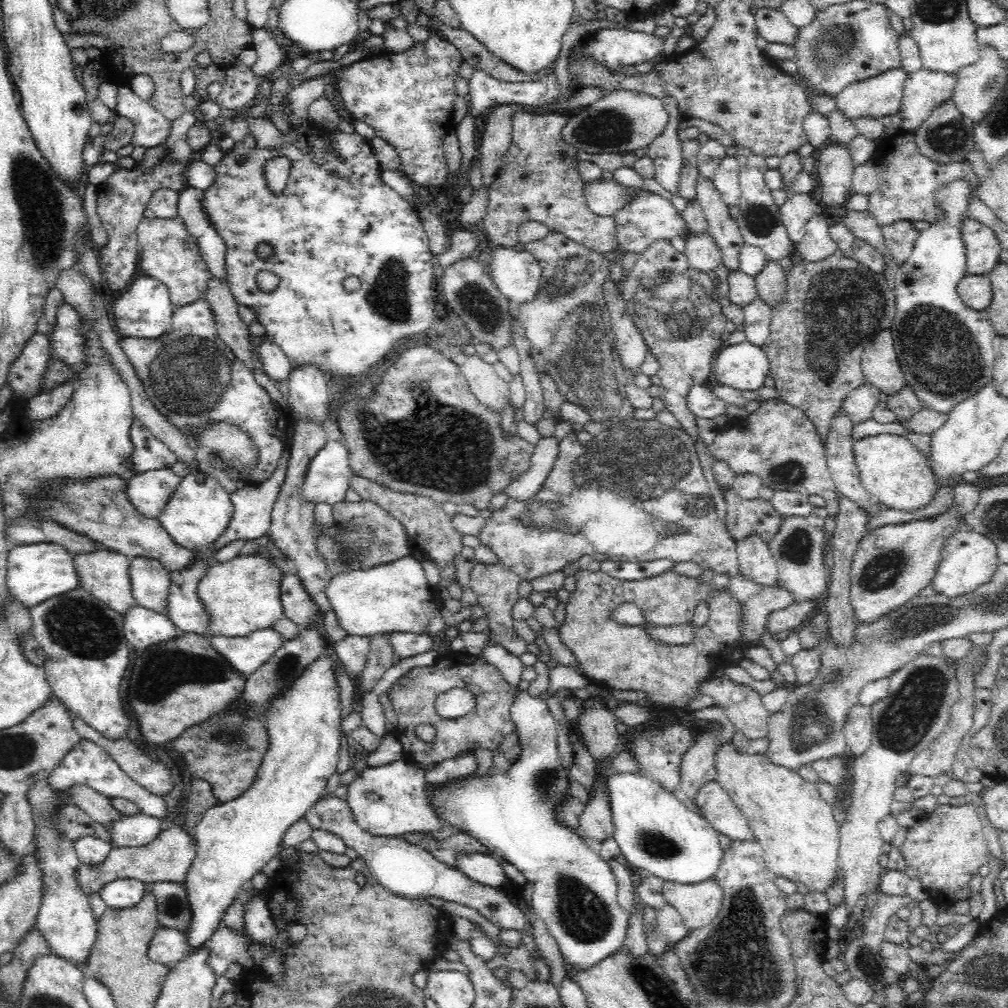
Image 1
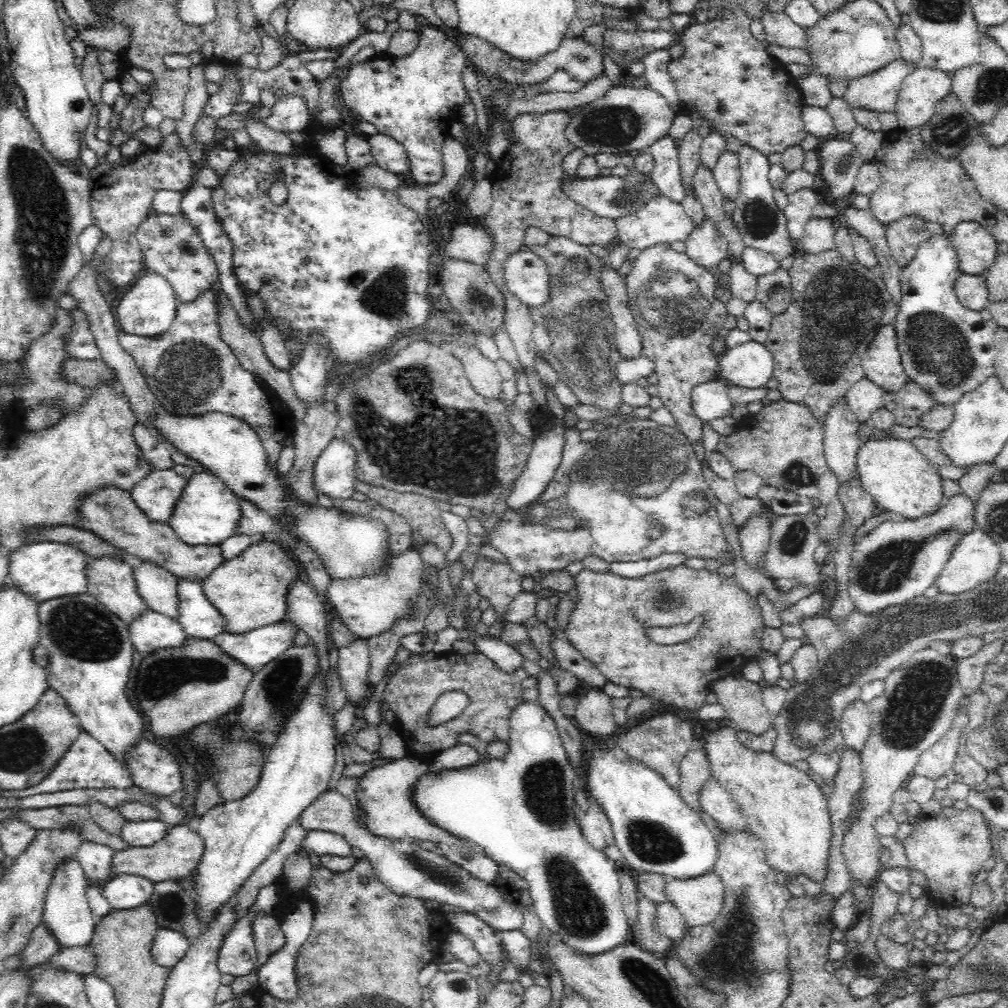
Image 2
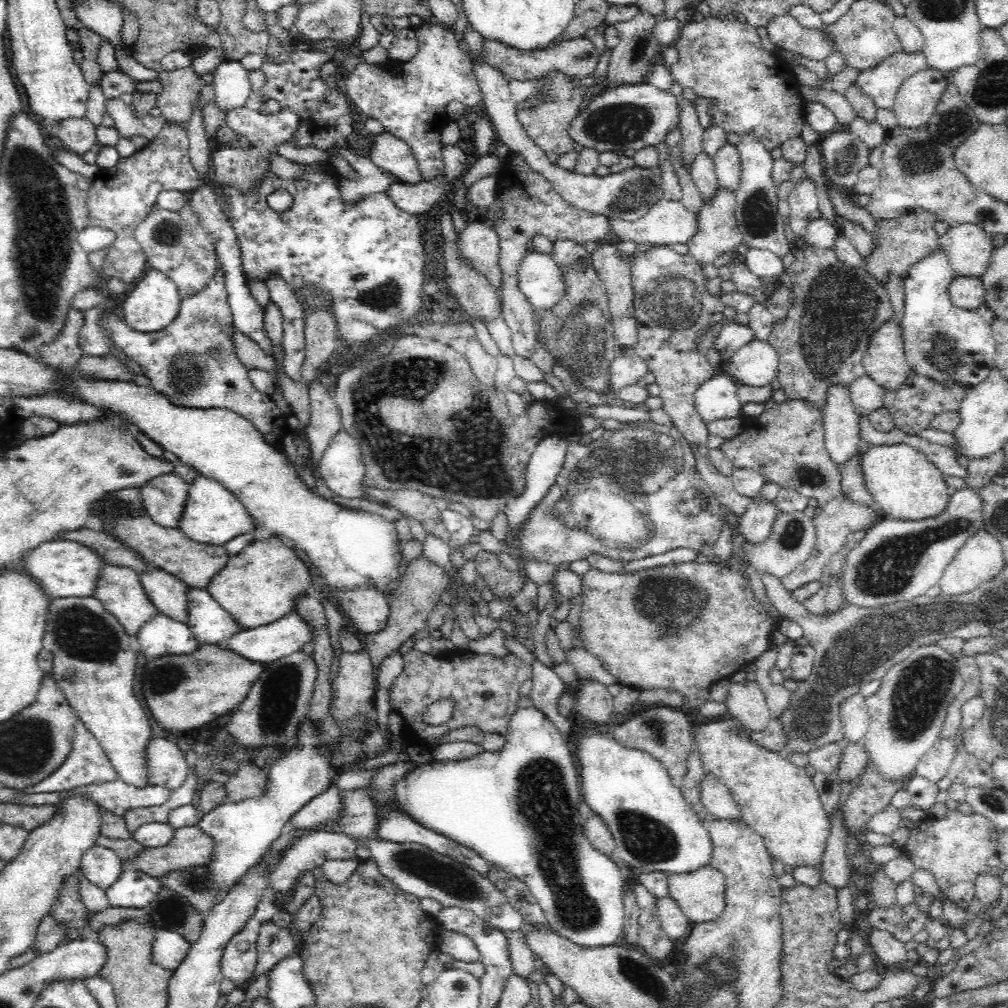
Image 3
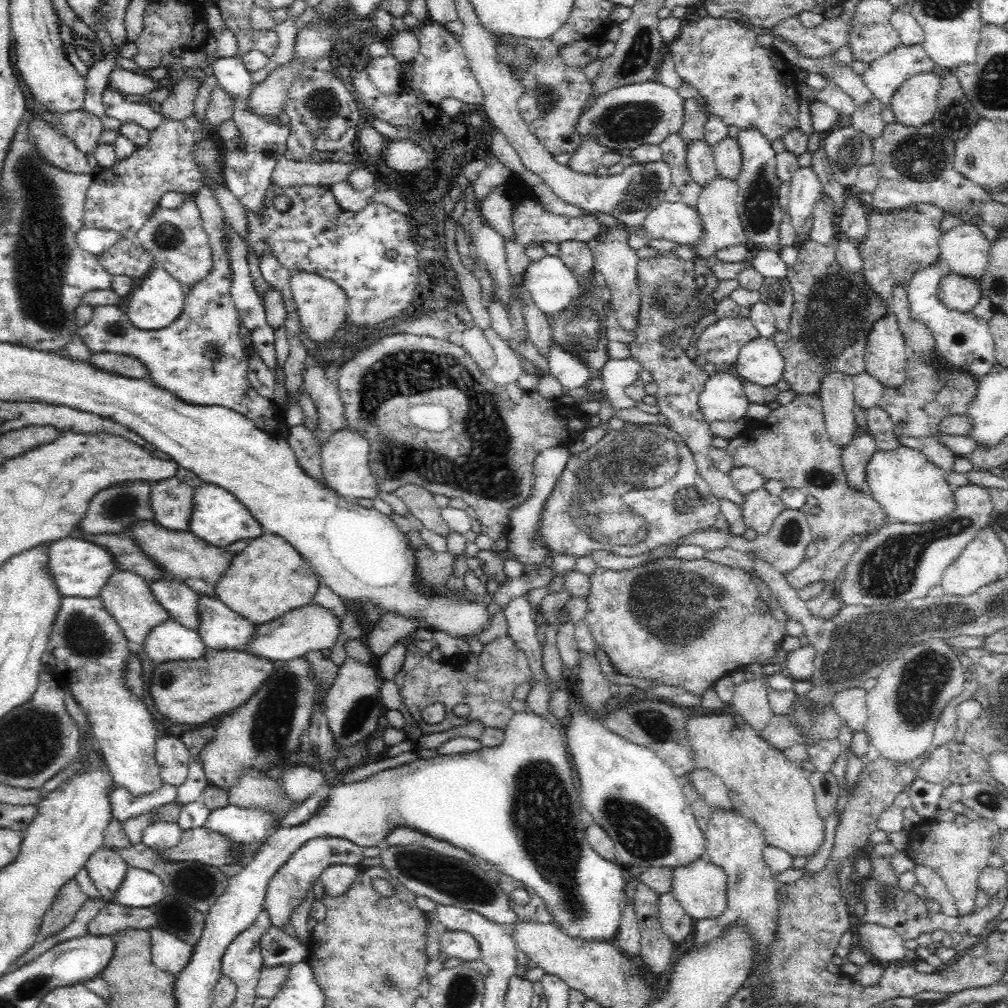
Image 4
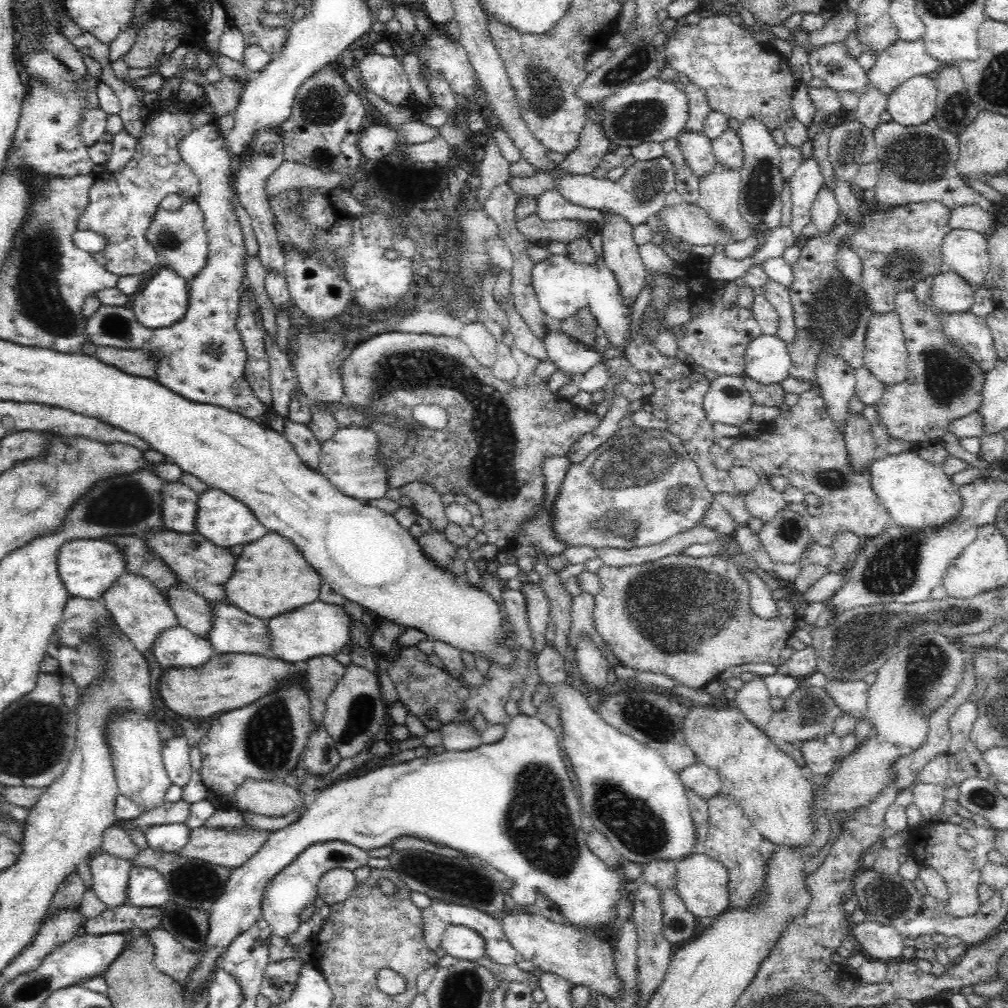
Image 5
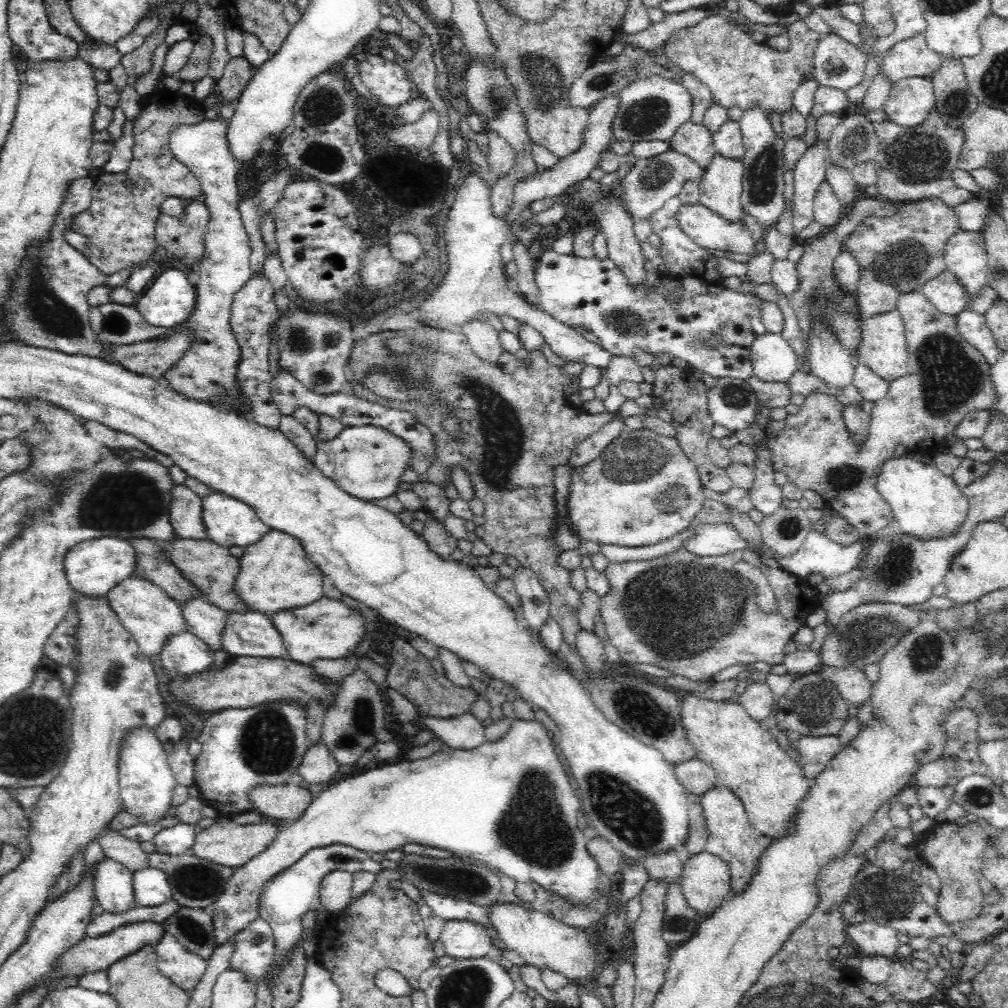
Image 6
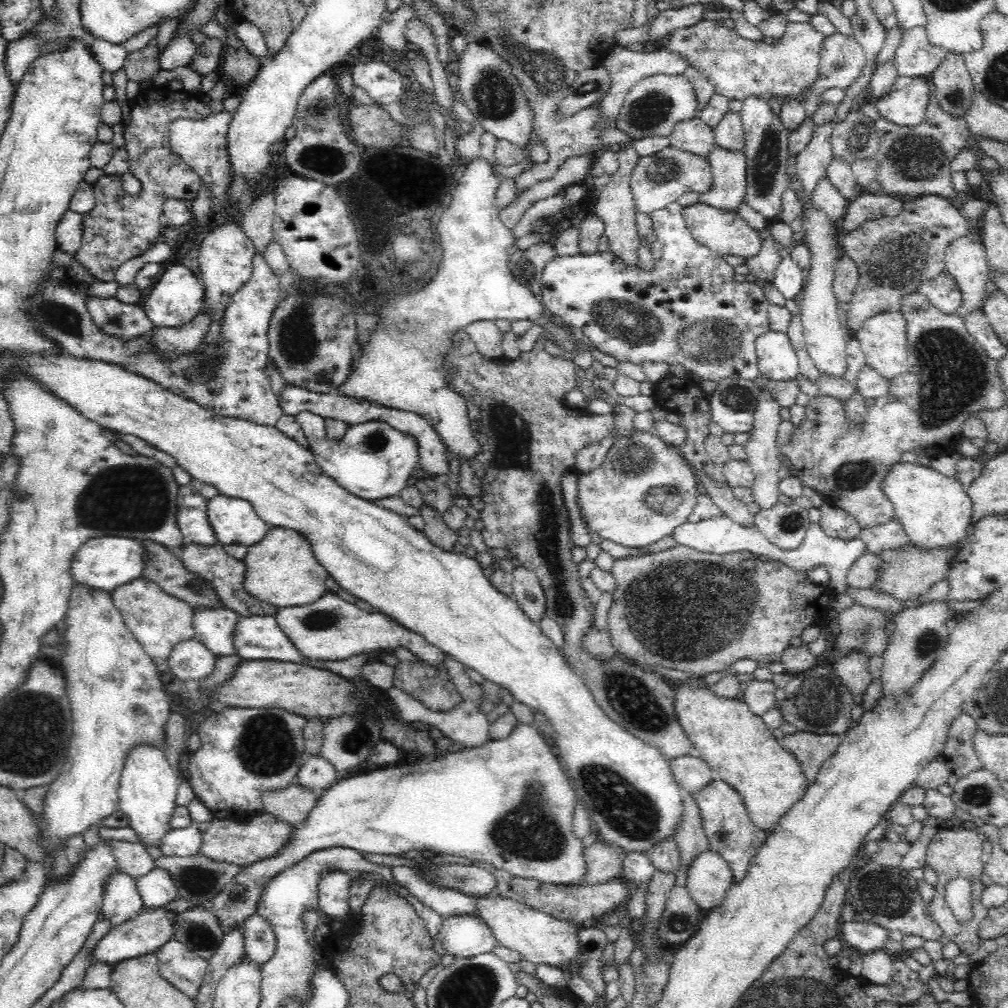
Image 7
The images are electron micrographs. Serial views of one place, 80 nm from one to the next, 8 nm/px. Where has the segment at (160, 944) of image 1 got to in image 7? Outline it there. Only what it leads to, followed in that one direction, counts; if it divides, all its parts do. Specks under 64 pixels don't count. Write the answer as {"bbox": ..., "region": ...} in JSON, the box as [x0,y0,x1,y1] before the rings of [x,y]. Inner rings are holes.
{"bbox":[155,940,208,998],"region":[[[168,940],[155,952],[160,974],[190,998],[198,992],[208,962],[186,949],[178,940]]]}

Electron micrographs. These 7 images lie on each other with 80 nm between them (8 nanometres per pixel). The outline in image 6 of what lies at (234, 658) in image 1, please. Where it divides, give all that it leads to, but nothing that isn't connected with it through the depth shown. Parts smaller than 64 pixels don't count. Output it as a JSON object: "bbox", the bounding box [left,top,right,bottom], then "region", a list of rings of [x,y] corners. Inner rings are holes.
{"bbox":[270,595,366,665],"region":[[[325,595],[303,607],[277,612],[270,619],[280,634],[284,658],[303,665],[321,658],[343,658],[362,642],[366,634],[366,621],[358,611],[352,610],[340,599]]]}

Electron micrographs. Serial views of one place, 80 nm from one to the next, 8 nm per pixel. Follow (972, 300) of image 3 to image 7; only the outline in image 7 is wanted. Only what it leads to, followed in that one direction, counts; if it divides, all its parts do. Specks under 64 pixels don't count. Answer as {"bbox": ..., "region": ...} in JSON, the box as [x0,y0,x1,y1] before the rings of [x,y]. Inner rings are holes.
{"bbox":[918,271,962,315],"region":[[[948,271],[920,284],[918,293],[923,294],[938,310],[948,315],[957,313],[962,306],[962,291]]]}

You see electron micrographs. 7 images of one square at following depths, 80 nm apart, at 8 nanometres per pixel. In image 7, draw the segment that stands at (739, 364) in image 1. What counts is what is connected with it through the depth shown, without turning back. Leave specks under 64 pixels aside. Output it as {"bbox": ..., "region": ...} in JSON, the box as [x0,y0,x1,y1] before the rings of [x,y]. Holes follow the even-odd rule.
{"bbox":[755,332,799,380],"region":[[[765,332],[755,340],[757,371],[766,380],[793,380],[799,373],[799,360],[786,333]]]}

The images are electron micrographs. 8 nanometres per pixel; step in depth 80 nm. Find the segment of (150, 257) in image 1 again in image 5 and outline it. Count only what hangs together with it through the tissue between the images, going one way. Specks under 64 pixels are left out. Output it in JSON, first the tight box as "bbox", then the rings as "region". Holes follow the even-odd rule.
{"bbox":[145,199,208,283],"region":[[[186,199],[186,202],[176,212],[159,209],[152,217],[151,223],[145,230],[145,237],[154,247],[161,263],[164,263],[172,272],[180,275],[190,283],[195,276],[204,270],[208,262],[207,234],[203,227],[203,214],[195,200]]]}

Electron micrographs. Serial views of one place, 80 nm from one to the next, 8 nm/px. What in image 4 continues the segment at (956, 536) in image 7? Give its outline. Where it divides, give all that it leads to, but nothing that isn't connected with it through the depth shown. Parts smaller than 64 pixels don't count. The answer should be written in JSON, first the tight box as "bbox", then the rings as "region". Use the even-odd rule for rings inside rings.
{"bbox":[866,445,955,524],"region":[[[900,445],[896,449],[876,449],[866,464],[866,483],[871,497],[885,510],[888,521],[924,524],[953,510],[955,502],[944,470],[929,462],[919,450]]]}

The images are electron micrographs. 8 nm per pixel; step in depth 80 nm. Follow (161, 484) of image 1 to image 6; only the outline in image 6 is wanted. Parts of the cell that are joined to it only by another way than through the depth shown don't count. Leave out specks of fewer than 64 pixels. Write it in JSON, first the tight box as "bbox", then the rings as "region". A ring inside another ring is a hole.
{"bbox":[168,485,206,540],"region":[[[173,485],[168,518],[175,535],[192,540],[206,540],[202,524],[202,499],[185,485]]]}

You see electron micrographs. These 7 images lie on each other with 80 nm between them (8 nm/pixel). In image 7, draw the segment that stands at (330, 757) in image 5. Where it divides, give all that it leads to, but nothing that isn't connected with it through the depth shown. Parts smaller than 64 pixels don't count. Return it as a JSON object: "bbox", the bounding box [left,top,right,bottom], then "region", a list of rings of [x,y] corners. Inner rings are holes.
{"bbox":[210,722,588,935],"region":[[[518,722],[515,724],[512,732],[509,732],[508,736],[504,737],[502,740],[486,741],[476,748],[463,749],[462,751],[453,753],[444,752],[434,756],[428,755],[424,758],[420,758],[420,762],[416,762],[416,764],[406,764],[406,760],[404,760],[404,766],[394,766],[394,768],[392,768],[392,766],[390,766],[390,768],[385,766],[384,770],[375,769],[365,774],[345,779],[339,777],[338,772],[336,772],[336,767],[334,767],[324,755],[312,755],[306,753],[304,761],[297,772],[298,784],[319,793],[319,798],[308,811],[303,823],[296,825],[289,832],[285,843],[273,855],[262,857],[260,860],[252,861],[250,864],[241,867],[240,872],[236,873],[232,882],[226,885],[224,890],[222,890],[216,898],[211,900],[212,908],[210,908],[210,910],[216,916],[216,921],[218,921],[220,929],[222,929],[222,933],[226,935],[233,929],[242,928],[248,918],[257,914],[257,904],[260,901],[264,885],[266,885],[273,876],[276,876],[279,872],[295,865],[299,860],[302,860],[311,852],[332,847],[352,848],[361,853],[387,854],[394,856],[407,853],[412,849],[428,849],[440,855],[450,854],[464,856],[472,860],[487,862],[497,869],[506,870],[506,872],[509,872],[512,876],[518,878],[534,878],[542,884],[576,886],[576,889],[582,888],[582,886],[585,885],[584,876],[588,874],[588,861],[586,861],[586,857],[584,857],[584,844],[582,844],[582,840],[572,832],[572,816],[574,816],[574,808],[576,808],[576,804],[578,804],[578,796],[572,782],[567,777],[566,772],[560,767],[560,762],[556,760],[556,756],[550,751],[550,746],[546,743],[547,739],[541,736],[540,733],[540,730],[534,727],[534,725]]]}

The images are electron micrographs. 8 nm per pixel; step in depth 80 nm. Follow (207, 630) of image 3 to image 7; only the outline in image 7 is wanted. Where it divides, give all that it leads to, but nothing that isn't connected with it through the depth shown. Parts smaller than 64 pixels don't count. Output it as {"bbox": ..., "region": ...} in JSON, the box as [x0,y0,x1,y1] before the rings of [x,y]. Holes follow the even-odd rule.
{"bbox":[232,616,315,665],"region":[[[275,616],[239,617],[232,630],[233,652],[242,660],[272,659],[315,665],[315,662],[301,658],[288,637],[280,630]]]}

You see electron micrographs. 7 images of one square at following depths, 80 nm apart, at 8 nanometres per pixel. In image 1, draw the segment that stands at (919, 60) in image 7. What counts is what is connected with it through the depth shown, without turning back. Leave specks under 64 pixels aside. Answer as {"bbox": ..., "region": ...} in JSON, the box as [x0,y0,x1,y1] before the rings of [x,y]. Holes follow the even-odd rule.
{"bbox":[835,68,907,122],"region":[[[902,68],[852,83],[835,96],[835,110],[850,122],[858,118],[886,118],[900,110],[907,79]]]}

